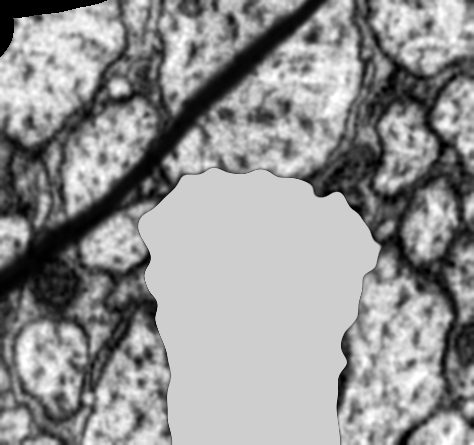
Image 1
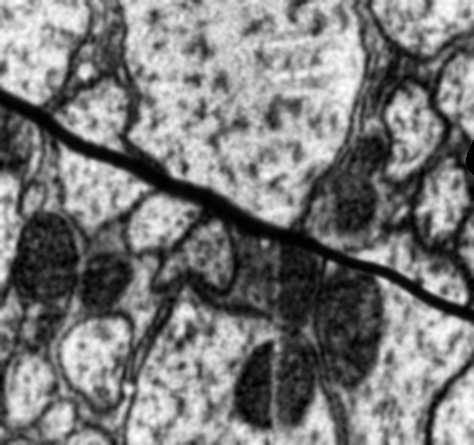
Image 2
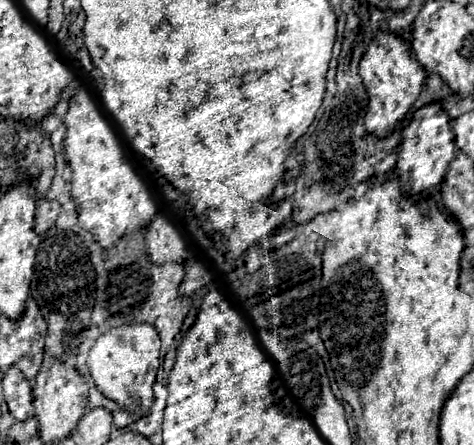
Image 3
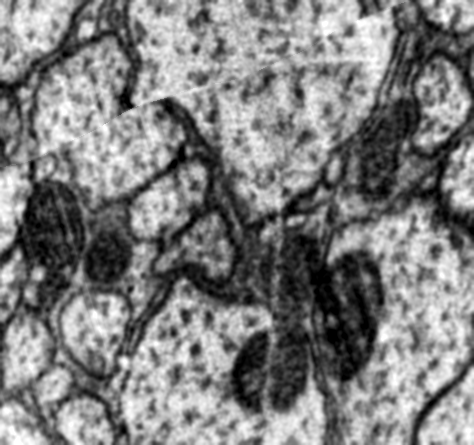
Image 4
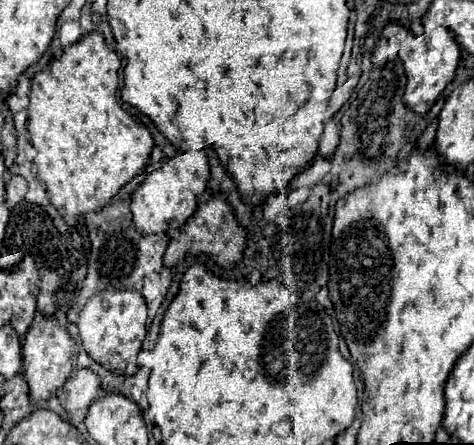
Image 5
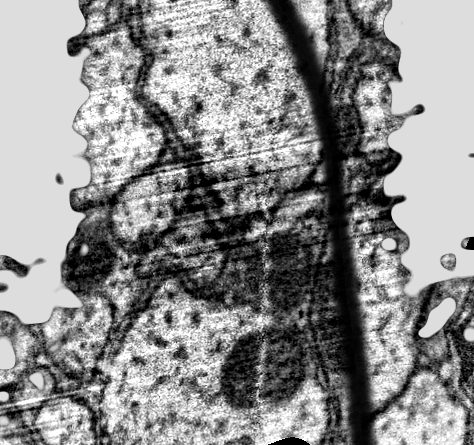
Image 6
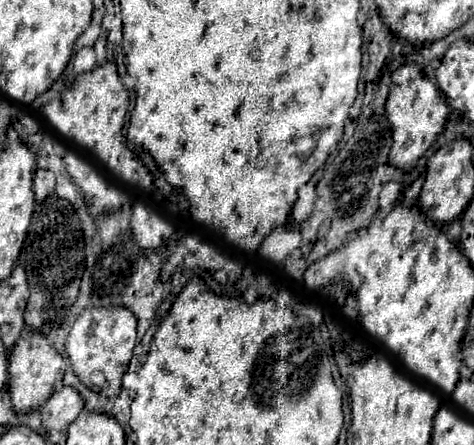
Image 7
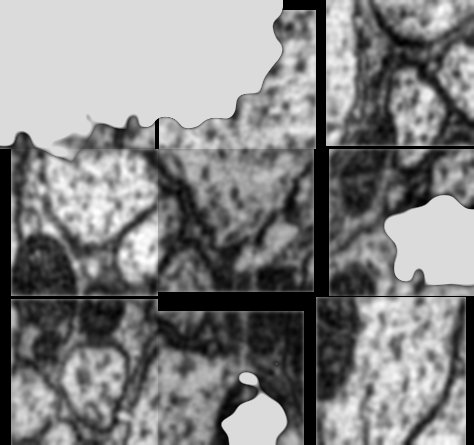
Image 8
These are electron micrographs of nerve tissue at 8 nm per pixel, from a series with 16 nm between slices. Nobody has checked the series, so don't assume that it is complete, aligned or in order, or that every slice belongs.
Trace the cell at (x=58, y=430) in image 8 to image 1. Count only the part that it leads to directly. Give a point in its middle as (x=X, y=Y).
(x=11, y=427)

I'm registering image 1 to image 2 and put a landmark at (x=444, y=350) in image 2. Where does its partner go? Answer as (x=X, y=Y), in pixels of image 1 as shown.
(x=408, y=399)

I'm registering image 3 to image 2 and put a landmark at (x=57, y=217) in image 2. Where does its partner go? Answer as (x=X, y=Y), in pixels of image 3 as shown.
(x=72, y=233)

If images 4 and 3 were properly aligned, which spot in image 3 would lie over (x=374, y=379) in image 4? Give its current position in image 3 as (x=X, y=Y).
(x=389, y=382)

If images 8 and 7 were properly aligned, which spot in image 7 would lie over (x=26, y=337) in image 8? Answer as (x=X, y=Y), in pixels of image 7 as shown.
(x=34, y=301)

